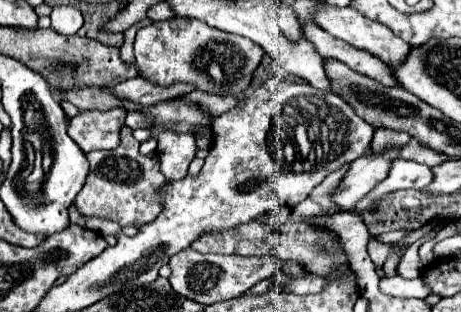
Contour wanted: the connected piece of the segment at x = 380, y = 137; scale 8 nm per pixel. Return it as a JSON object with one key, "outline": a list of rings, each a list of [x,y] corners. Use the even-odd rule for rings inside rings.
{"outline":[[[376,129],[374,141],[372,141],[372,153],[384,153],[386,149],[404,147],[410,143],[410,139],[412,137],[408,133],[394,133],[390,129]]]}

